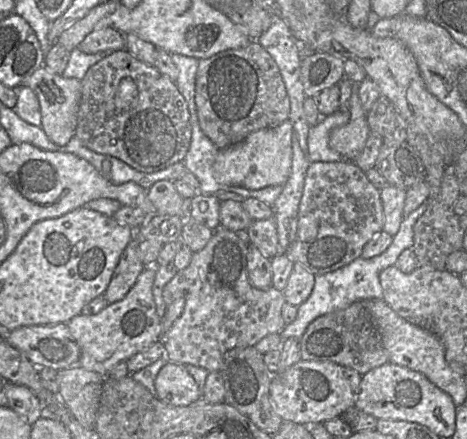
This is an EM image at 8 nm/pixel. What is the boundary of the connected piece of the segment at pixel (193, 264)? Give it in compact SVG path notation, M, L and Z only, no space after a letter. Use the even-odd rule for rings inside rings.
M222 226L213 230L213 235L203 249L193 253L190 264L177 271L163 289L163 300L166 306L176 298L184 297L185 305L182 314L175 320L165 335L165 354L169 361L182 365L194 365L209 372L219 371L224 355L234 348L245 348L256 345L269 334L280 334L286 324L281 310L285 303L283 292L274 287L260 290L251 285L247 275L247 247L249 236L244 231L231 231Z

